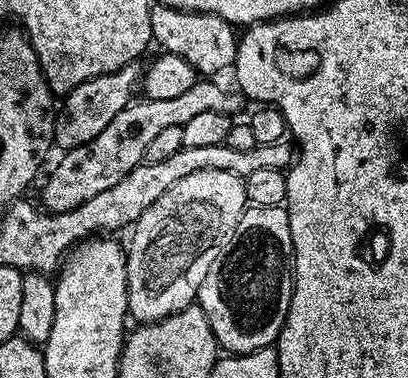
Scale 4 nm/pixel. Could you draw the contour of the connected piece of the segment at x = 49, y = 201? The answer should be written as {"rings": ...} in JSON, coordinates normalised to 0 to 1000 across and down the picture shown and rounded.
{"rings":[[[488,206],[458,243],[439,249],[431,259],[392,259],[390,265],[338,259],[304,291],[294,291],[294,302],[284,302],[284,312],[275,312],[275,323],[265,323],[265,333],[255,333],[255,344],[245,344],[245,354],[235,354],[235,365],[225,365],[225,376],[174,392],[154,410],[162,415],[125,450],[123,468],[115,471],[113,489],[103,497],[100,548],[115,561],[164,561],[216,534],[216,524],[235,524],[235,513],[267,503],[272,492],[284,492],[284,481],[294,481],[294,471],[304,471],[304,460],[314,460],[333,437],[355,426],[358,399],[373,365],[387,362],[412,333],[458,328],[466,315],[483,312],[507,291],[529,291],[556,302],[576,302],[574,296],[588,294],[593,272],[598,272],[596,257],[581,241],[561,243],[559,235],[542,233],[539,225],[522,222],[515,212],[522,209]]]}

